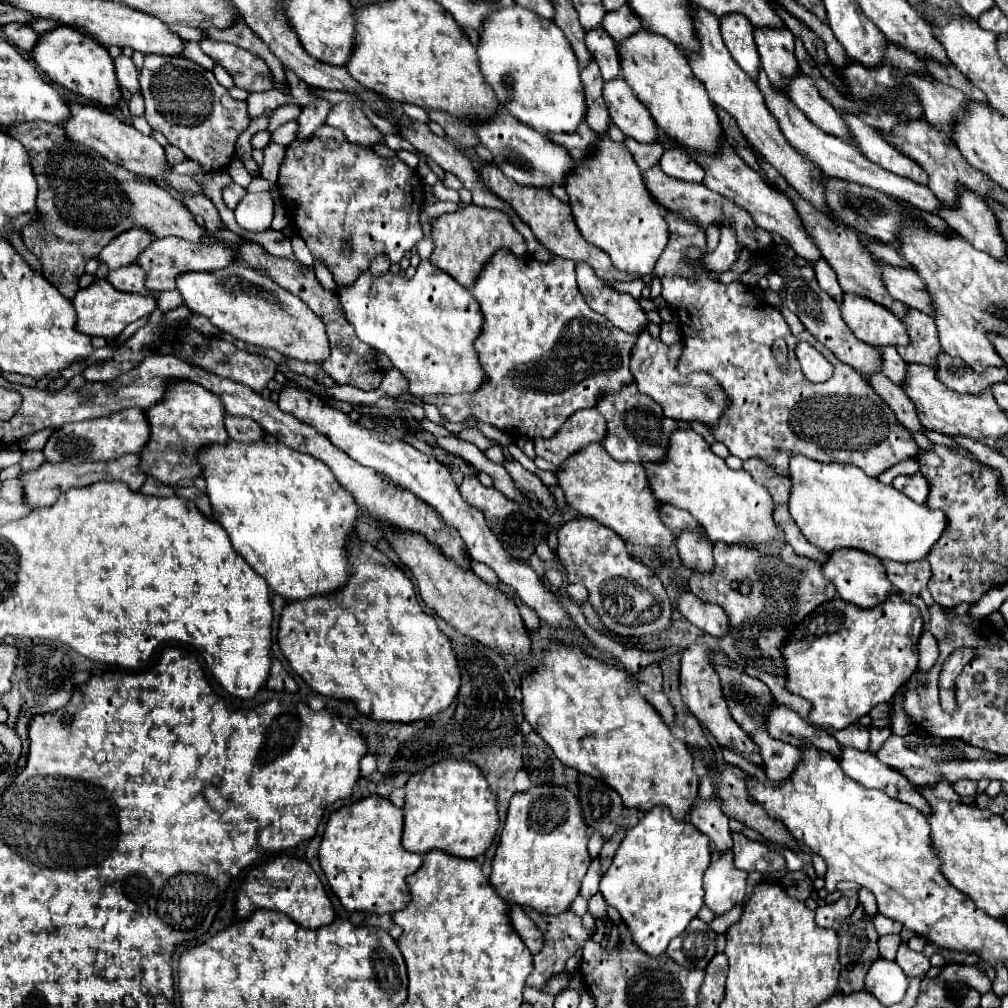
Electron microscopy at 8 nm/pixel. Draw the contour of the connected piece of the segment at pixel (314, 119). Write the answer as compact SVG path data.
M313 102L313 106L305 106L305 110L301 110L297 122L299 122L299 130L297 130L297 140L307 142L317 128L321 128L325 124L325 120L329 114L329 102Z

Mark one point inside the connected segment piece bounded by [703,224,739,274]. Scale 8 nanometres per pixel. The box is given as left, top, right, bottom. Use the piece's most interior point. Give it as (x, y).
(721, 258)

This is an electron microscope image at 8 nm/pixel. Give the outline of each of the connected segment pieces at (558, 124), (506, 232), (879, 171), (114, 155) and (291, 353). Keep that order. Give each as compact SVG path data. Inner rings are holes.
M513 4L509 8L501 8L485 18L481 24L481 38L477 44L477 56L479 56L479 70L485 78L485 84L489 84L495 92L495 98L523 124L539 130L541 134L547 132L573 132L577 124L585 116L585 96L583 86L579 78L579 66L575 60L575 54L569 46L569 40L565 38L563 30L547 18L541 18L533 10L527 10L519 4Z
M469 204L463 210L447 212L435 218L431 226L431 234L435 240L435 250L429 260L433 260L433 266L453 276L465 288L473 286L471 282L477 280L477 274L481 272L483 264L499 248L509 248L517 256L523 256L527 252L525 238L515 230L511 218L505 212L495 210L495 208L481 208L475 204Z
M759 68L759 78L757 78L757 86L765 98L765 104L769 108L769 112L773 114L773 118L777 120L783 136L787 138L787 142L801 154L805 156L809 162L813 162L823 174L827 176L833 176L833 178L841 178L841 180L849 180L849 182L857 182L857 184L863 184L863 186L869 186L869 188L875 188L875 190L881 190L885 192L887 196L891 198L901 198L903 202L923 210L923 212L933 212L937 208L941 208L941 202L939 198L923 184L917 184L909 178L901 178L885 168L881 168L875 162L869 162L851 142L845 142L837 136L831 136L831 134L825 134L823 130L819 130L817 126L813 126L813 122L807 120L807 116L785 96L781 94L779 90L775 90L765 74L763 68Z
M69 102L69 118L63 122L63 130L65 130L65 136L69 140L99 152L103 158L109 158L111 162L117 162L119 166L125 166L127 170L131 170L131 172L135 172L143 178L149 178L153 182L165 180L163 170L167 166L167 158L165 158L163 146L155 138L143 136L139 130L135 130L135 126L121 122L109 110Z
M233 262L221 270L179 274L175 284L183 304L193 314L209 318L213 326L233 338L255 346L273 348L279 354L301 362L323 362L329 356L323 320L315 316L303 300L265 278L259 270Z

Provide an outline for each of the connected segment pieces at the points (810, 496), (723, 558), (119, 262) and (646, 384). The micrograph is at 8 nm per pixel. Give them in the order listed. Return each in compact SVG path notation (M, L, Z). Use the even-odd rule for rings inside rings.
M791 454L789 458L789 478L791 478L791 496L789 496L789 514L803 532L803 536L823 552L833 552L833 548L857 548L867 554L873 554L881 560L897 562L915 562L923 560L941 538L945 530L945 514L941 510L931 510L925 504L917 504L907 498L903 492L895 490L891 484L881 484L877 478L863 474L861 468L841 462L817 462L801 454Z
M715 542L713 556L715 568L711 572L693 570L689 590L705 602L719 604L727 612L731 630L721 638L721 652L737 662L741 670L767 684L775 702L781 702L795 710L803 720L809 720L811 704L785 690L787 666L781 648L789 636L793 620L803 620L819 604L831 600L835 596L835 586L821 574L815 560L795 554L789 544L783 548L767 544L755 550L743 544ZM741 588L745 592L749 588L749 592L743 594Z
M141 228L127 230L127 234L121 234L113 238L101 252L99 252L99 264L105 264L109 270L117 270L123 266L129 266L135 262L135 258L149 246L149 240L155 240L153 234Z
M643 330L635 344L635 350L631 350L631 368L629 368L639 392L647 394L657 404L661 404L661 408L665 410L665 416L669 418L699 420L703 424L715 424L727 406L725 392L719 388L717 380L713 380L709 374L701 372L701 374L681 376L677 372L679 356L681 356L681 342L667 346L659 338L653 338L647 330Z

